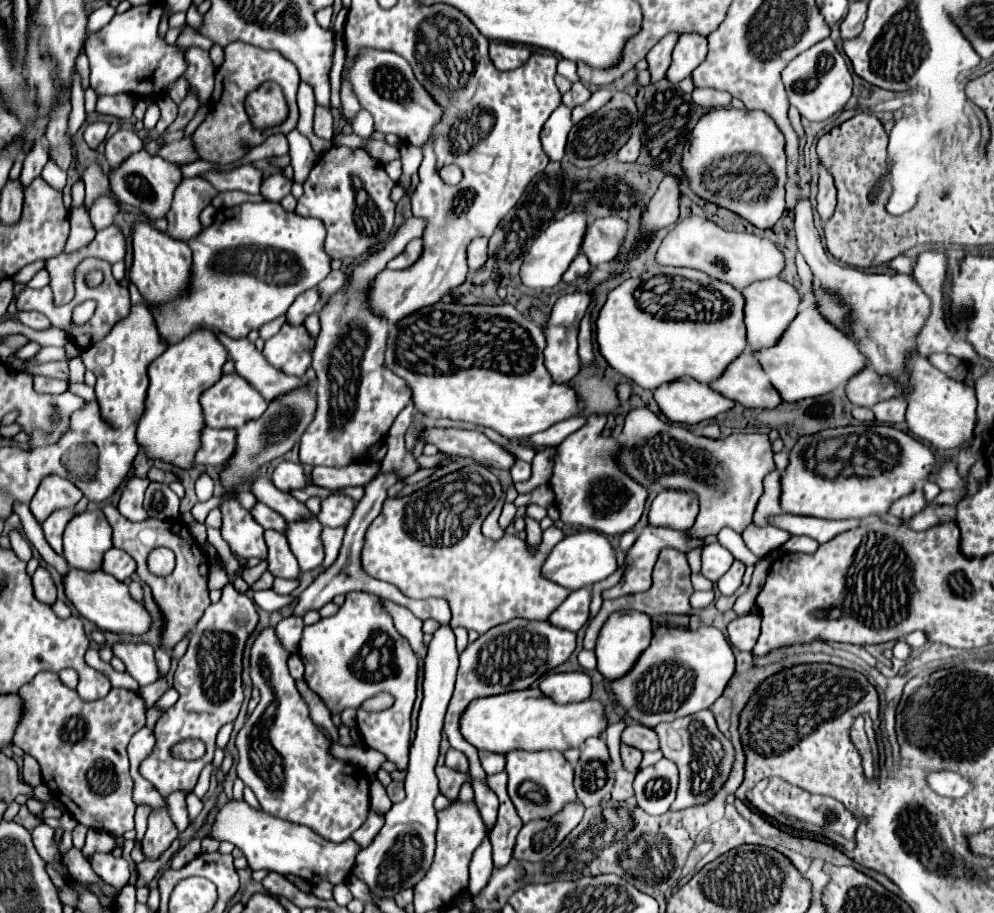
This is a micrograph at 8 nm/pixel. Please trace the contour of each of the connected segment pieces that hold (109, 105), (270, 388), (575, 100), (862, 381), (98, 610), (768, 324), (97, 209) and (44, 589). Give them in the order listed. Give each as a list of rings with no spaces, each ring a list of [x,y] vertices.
[[[121,92],[119,96],[99,96],[97,100],[97,112],[111,114],[117,118],[131,118],[133,106],[135,106],[135,98],[127,92]]]
[[[217,332],[217,336],[219,336],[221,344],[227,348],[229,356],[235,360],[235,372],[239,376],[243,376],[247,382],[251,382],[253,388],[257,388],[265,400],[273,400],[289,390],[305,384],[303,380],[287,376],[287,374],[279,372],[277,368],[273,368],[271,364],[267,364],[267,360],[261,356],[261,352],[257,352],[255,346],[247,338],[233,340],[221,332]]]
[[[575,82],[575,84],[573,84],[573,88],[571,88],[569,92],[565,92],[565,94],[563,94],[563,104],[565,104],[565,106],[569,106],[569,108],[575,108],[575,106],[579,106],[579,104],[587,102],[589,98],[591,98],[589,88],[587,88],[583,82]]]
[[[865,368],[857,376],[853,376],[847,382],[845,390],[847,390],[847,398],[855,406],[865,406],[865,408],[871,408],[877,402],[899,394],[897,384],[885,376],[875,374],[873,368]]]
[[[69,570],[69,574],[63,578],[65,580],[65,594],[67,600],[75,606],[75,610],[91,620],[93,624],[97,624],[101,630],[113,632],[113,634],[131,634],[131,636],[143,636],[149,632],[153,620],[149,610],[137,602],[131,594],[127,584],[115,580],[113,576],[105,574],[105,572],[81,572],[81,570]]]
[[[769,278],[761,282],[753,282],[743,290],[745,294],[745,324],[747,324],[747,340],[751,350],[767,348],[771,344],[779,342],[779,336],[787,330],[787,324],[795,320],[799,314],[799,304],[801,304],[801,294],[795,286],[781,278]]]
[[[101,196],[101,198],[93,204],[93,208],[91,208],[91,212],[89,212],[91,222],[93,222],[93,228],[95,228],[95,230],[103,230],[103,228],[111,226],[113,216],[115,216],[117,212],[119,212],[119,208],[117,208],[115,200],[113,200],[113,198],[107,198],[107,196]]]
[[[39,566],[33,574],[33,588],[35,588],[35,596],[45,602],[45,604],[53,604],[57,598],[57,586],[55,580],[51,576],[51,572],[45,566]]]

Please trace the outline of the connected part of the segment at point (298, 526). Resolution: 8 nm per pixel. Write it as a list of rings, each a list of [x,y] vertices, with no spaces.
[[[301,520],[287,524],[287,542],[295,554],[301,572],[313,570],[323,562],[323,544],[319,542],[323,526],[319,520]]]

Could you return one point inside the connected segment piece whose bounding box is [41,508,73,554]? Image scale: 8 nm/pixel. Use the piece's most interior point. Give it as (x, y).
(54, 526)

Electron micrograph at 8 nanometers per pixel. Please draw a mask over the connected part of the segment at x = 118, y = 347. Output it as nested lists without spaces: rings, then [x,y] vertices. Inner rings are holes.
[[[133,306],[131,314],[123,320],[119,320],[113,330],[101,340],[101,344],[95,344],[95,348],[87,348],[81,352],[81,360],[87,370],[91,370],[97,376],[95,394],[99,400],[103,422],[115,422],[123,414],[125,416],[143,416],[145,412],[145,398],[149,388],[149,376],[147,366],[163,354],[167,344],[157,334],[155,320],[151,312],[145,306]]]

